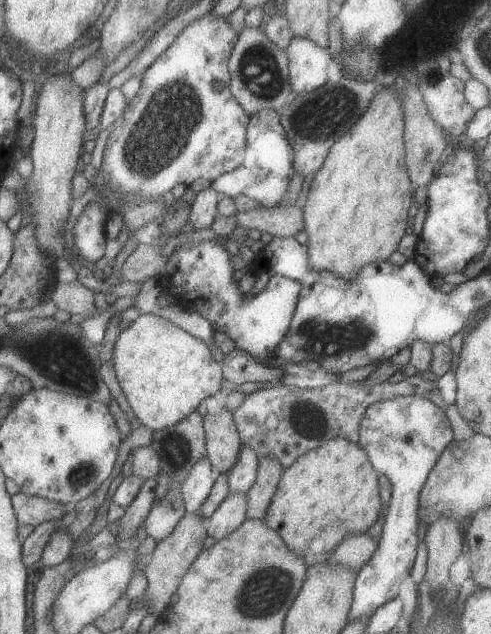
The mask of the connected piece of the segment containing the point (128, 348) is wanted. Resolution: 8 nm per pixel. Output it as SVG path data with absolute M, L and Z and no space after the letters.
M141 313L137 319L120 332L113 349L113 368L117 380L136 418L154 431L165 430L168 426L185 418L200 402L221 389L224 378L222 366L213 358L212 350L198 339L172 323L169 319L152 313Z

